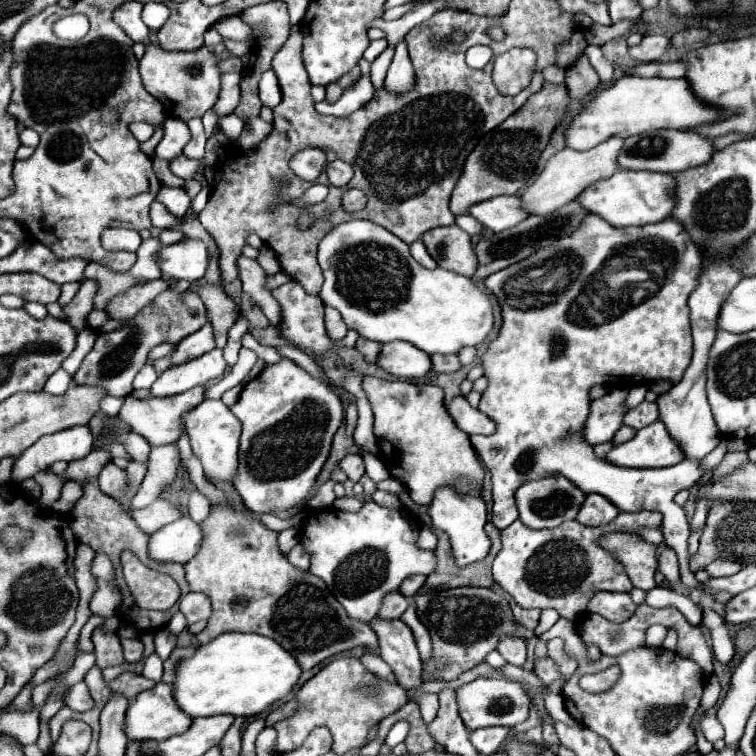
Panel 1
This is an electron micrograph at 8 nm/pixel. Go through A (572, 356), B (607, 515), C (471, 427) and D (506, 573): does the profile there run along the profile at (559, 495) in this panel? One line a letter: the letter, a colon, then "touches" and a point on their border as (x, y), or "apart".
A: touches (545, 477)
B: touches (581, 505)
C: apart
D: touches (544, 528)

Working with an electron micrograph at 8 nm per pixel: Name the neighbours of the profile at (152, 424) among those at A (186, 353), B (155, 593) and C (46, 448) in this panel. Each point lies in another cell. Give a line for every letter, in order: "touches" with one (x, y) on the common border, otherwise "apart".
A: apart
B: apart
C: apart

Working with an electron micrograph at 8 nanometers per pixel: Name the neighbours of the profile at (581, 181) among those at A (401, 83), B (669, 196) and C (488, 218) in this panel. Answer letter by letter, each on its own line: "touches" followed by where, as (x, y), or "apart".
A: apart
B: touches (597, 181)
C: touches (524, 206)

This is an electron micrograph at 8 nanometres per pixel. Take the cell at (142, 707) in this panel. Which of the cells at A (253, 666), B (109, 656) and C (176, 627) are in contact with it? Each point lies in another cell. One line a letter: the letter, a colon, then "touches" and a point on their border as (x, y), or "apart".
A: touches (178, 704)
B: apart
C: apart

